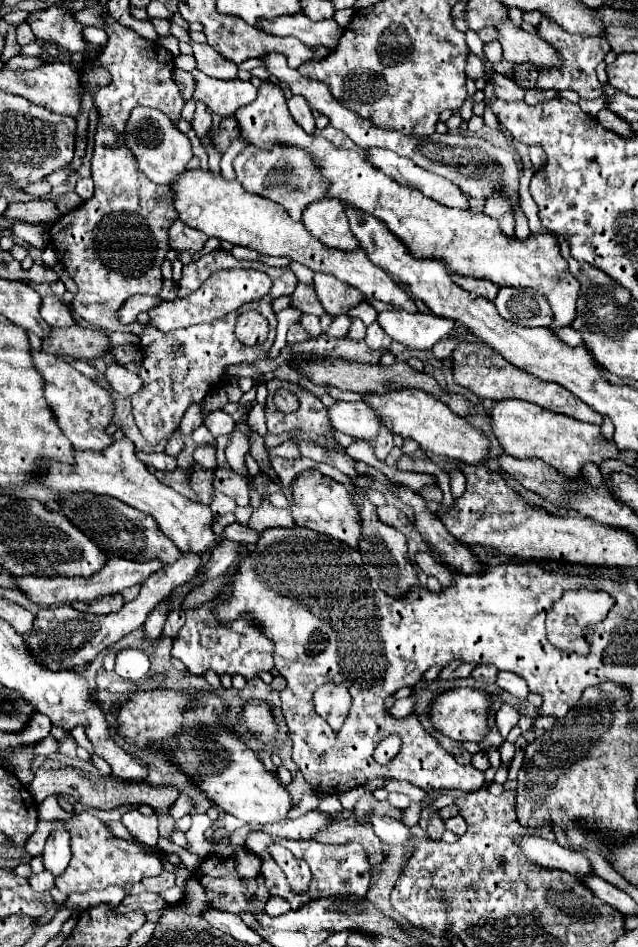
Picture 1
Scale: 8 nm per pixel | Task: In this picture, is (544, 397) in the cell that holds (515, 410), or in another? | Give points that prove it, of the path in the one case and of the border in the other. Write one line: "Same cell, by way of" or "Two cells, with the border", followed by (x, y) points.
Two cells, with the border (489, 403), (503, 399), (520, 399), (539, 405), (539, 407), (549, 411), (562, 413), (577, 421), (600, 426)

